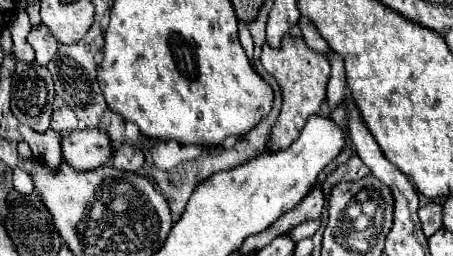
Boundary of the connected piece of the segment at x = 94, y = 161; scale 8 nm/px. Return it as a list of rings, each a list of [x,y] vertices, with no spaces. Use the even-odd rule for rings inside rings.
[[[96,127],[72,131],[70,135],[64,137],[64,145],[62,145],[62,157],[76,171],[96,169],[98,165],[110,161],[112,153],[114,147],[110,135],[104,129],[96,129]]]

